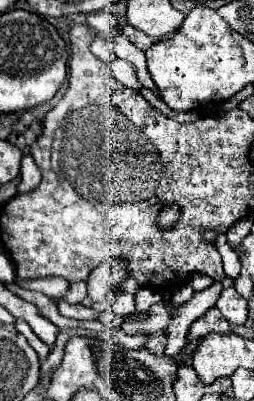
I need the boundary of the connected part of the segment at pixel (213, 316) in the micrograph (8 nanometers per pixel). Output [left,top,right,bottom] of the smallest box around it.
[173,308,229,364]

